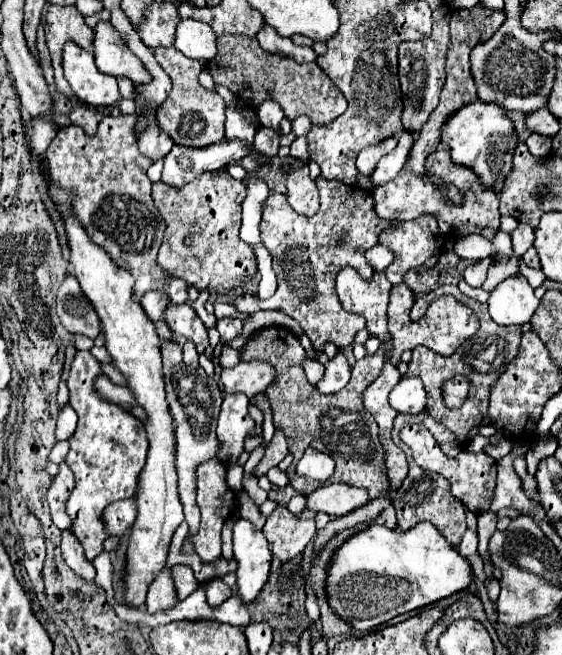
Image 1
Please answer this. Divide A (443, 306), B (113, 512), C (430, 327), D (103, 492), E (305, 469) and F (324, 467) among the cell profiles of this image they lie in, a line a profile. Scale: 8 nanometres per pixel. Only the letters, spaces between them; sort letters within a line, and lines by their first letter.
A C
B
D
E F

